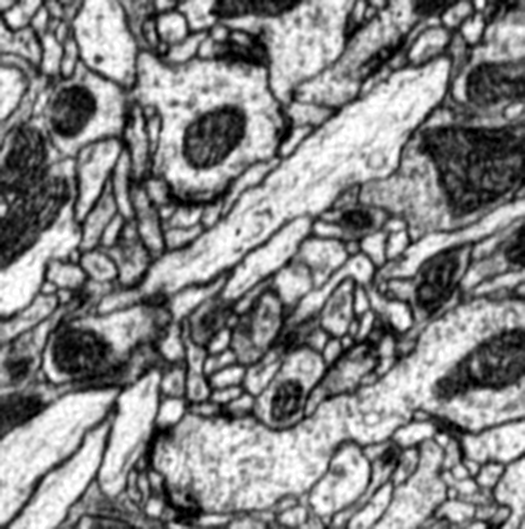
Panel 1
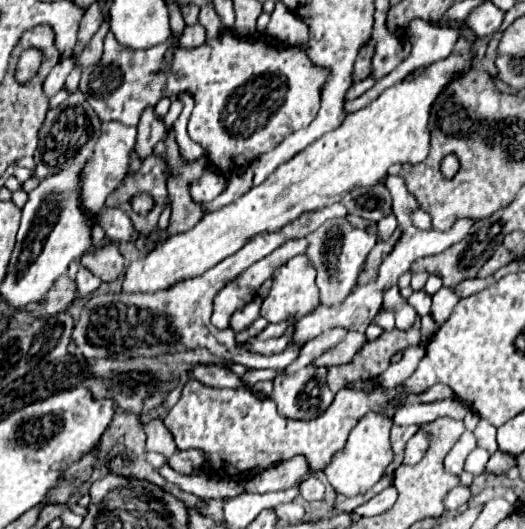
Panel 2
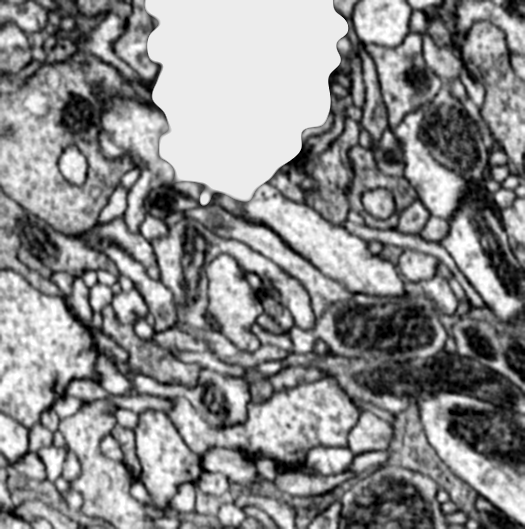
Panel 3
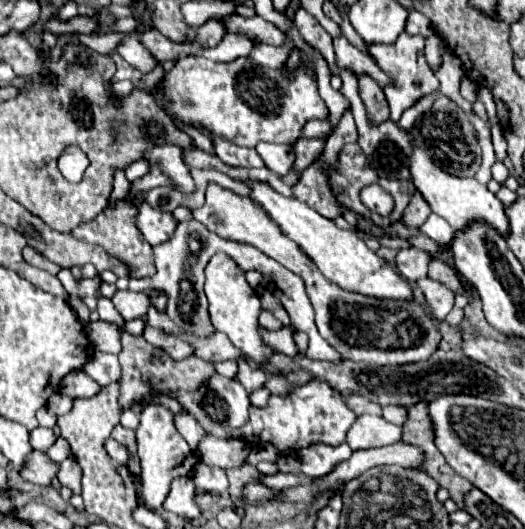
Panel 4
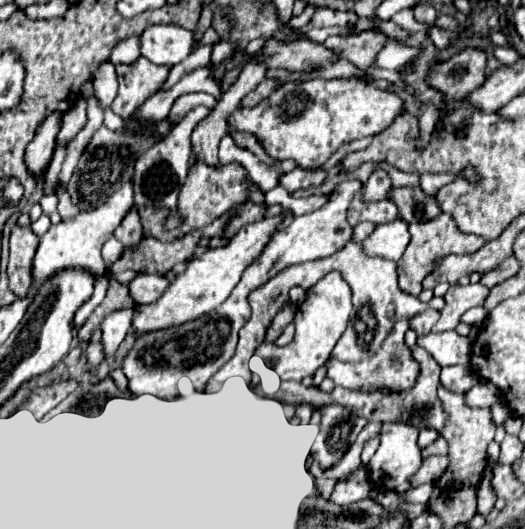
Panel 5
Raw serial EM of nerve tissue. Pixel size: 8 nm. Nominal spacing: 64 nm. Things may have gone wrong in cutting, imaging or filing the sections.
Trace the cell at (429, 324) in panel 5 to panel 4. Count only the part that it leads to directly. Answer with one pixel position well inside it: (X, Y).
(131, 306)

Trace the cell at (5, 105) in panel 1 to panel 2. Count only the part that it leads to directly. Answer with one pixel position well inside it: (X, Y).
(32, 59)

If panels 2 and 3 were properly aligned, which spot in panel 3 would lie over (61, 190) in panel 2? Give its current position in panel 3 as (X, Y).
(463, 190)

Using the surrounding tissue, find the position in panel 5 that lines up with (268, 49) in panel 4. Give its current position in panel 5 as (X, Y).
(274, 70)

